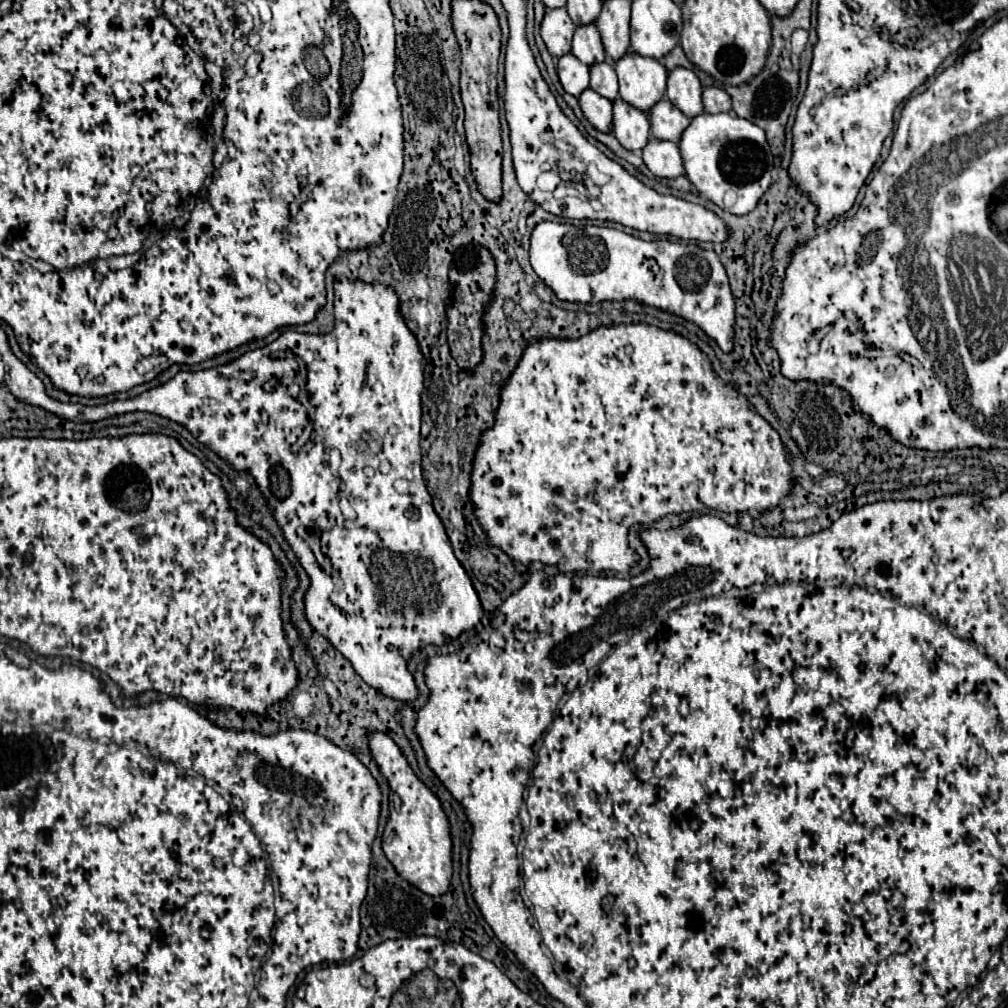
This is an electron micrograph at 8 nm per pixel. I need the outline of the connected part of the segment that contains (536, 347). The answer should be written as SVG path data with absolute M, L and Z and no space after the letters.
M620 323L610 327L596 327L578 339L554 339L542 337L530 341L520 357L520 363L508 377L508 383L500 389L500 407L496 409L494 427L480 435L480 447L476 447L472 463L472 487L468 499L474 505L474 515L486 533L488 545L500 547L512 561L530 565L532 561L542 561L544 565L554 565L562 573L576 571L616 571L628 573L638 561L638 553L628 545L628 529L632 525L650 525L666 515L682 515L686 511L714 509L722 513L742 513L742 511L770 511L788 497L792 489L792 465L790 453L782 443L778 431L758 415L748 399L736 391L732 383L718 379L710 365L706 353L702 353L686 337L658 329L650 323Z

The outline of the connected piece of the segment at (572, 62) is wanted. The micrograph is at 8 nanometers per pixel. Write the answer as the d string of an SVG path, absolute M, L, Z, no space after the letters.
M570 53L562 55L556 63L556 71L558 71L560 83L566 93L578 97L588 87L588 81L590 81L588 65L580 63L574 55L570 55Z

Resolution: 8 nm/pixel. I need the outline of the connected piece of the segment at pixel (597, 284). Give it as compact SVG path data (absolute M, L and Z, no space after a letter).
M542 221L532 229L530 265L562 301L598 303L630 297L696 323L716 339L722 351L732 351L734 299L716 251L668 239L644 241L614 227L574 227L570 223Z

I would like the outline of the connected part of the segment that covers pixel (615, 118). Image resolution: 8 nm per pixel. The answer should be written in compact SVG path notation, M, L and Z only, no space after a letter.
M624 99L612 101L612 131L616 139L630 151L640 151L650 137L650 121L648 115L630 103L624 103Z

